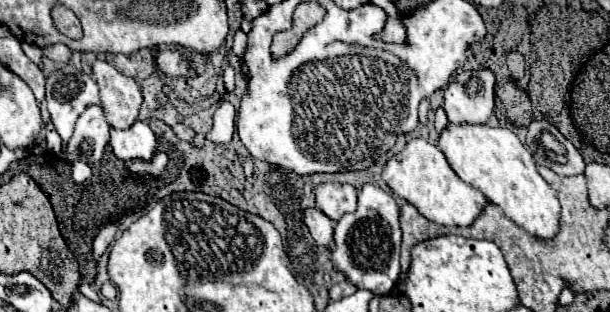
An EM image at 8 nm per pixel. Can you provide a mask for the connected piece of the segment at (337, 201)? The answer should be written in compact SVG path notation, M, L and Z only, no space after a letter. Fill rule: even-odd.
M322 183L316 187L316 207L330 219L356 211L356 189L348 183Z

